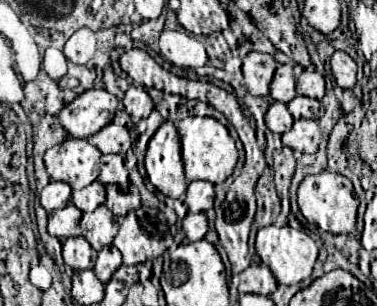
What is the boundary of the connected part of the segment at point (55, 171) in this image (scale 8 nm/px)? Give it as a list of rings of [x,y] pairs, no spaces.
[[[65,139],[63,143],[47,149],[45,167],[51,179],[83,189],[91,185],[101,169],[101,151],[85,139]]]

